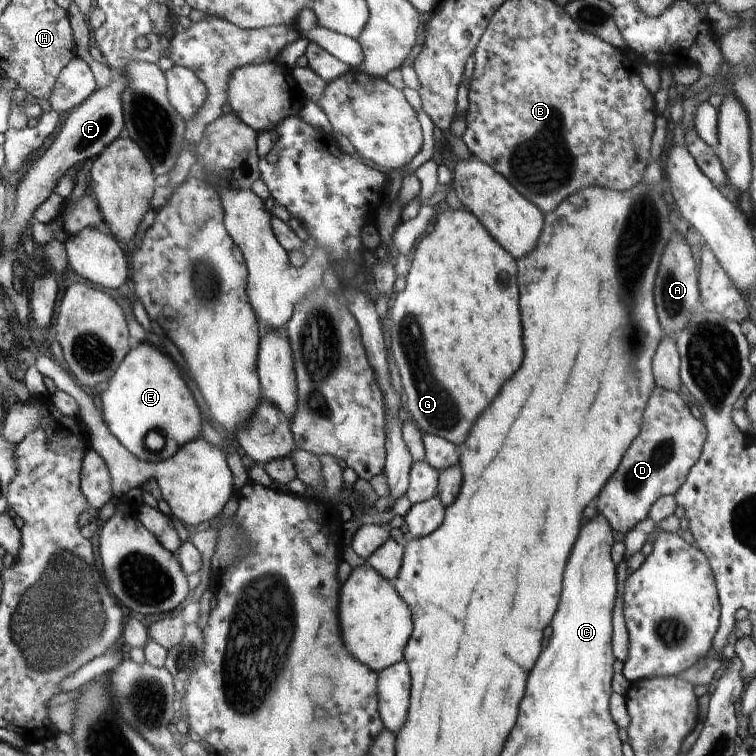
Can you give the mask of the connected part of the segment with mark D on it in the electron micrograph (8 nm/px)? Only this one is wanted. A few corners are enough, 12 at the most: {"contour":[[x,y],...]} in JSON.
{"contour":[[654,387],[598,512],[628,534],[675,495],[707,428]]}

